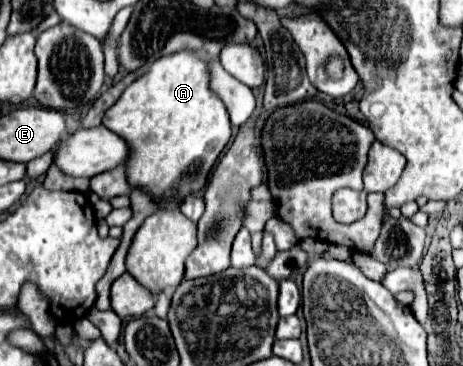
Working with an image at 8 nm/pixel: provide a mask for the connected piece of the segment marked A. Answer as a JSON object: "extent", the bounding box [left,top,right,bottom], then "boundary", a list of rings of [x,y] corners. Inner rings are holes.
{"extent":[102,50,232,208],"boundary":[[[180,50],[156,60],[148,72],[140,74],[122,92],[118,102],[108,108],[102,124],[128,140],[132,150],[126,166],[128,180],[132,186],[142,186],[146,192],[150,192],[160,202],[160,208],[176,208],[188,194],[198,192],[206,184],[212,166],[232,134],[226,106],[210,88],[210,60],[194,50]]]}

